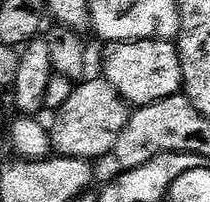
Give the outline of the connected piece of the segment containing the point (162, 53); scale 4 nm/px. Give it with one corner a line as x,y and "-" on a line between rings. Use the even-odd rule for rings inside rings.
171,40
149,42
121,42
107,58
106,81
117,88
117,92
132,107
151,106
174,98
184,89
183,59
179,47

